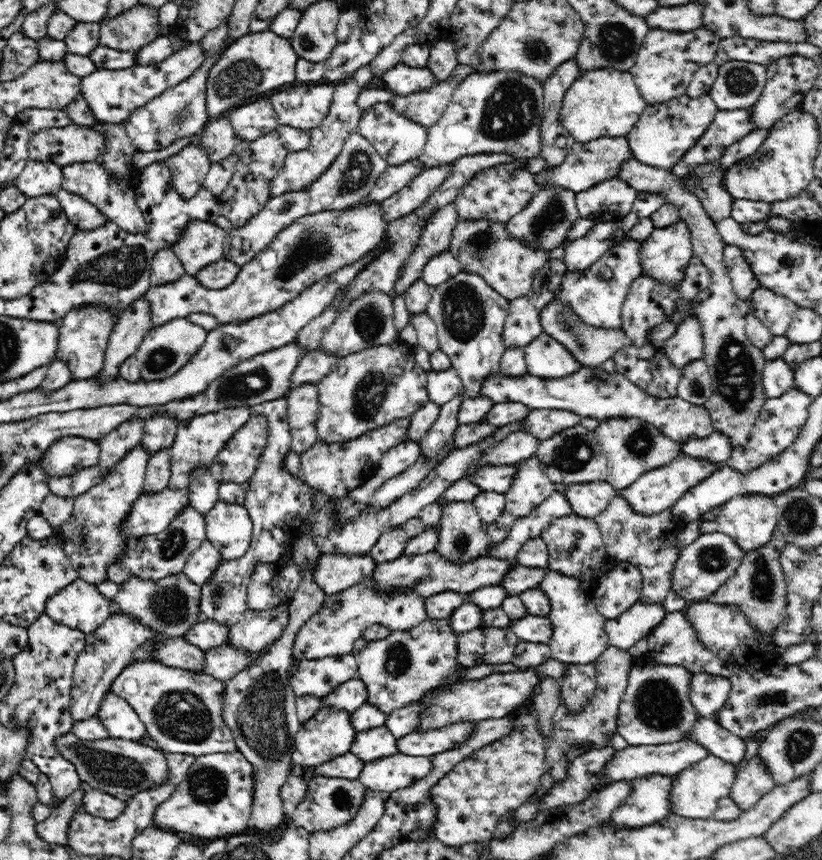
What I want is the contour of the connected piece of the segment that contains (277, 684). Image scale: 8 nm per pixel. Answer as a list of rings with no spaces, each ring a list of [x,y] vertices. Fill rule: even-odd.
[[[301,532],[297,540],[291,544],[292,557],[303,570],[304,580],[293,598],[288,602],[289,622],[284,633],[272,646],[253,661],[244,670],[237,672],[232,678],[223,680],[224,696],[222,696],[223,720],[232,732],[236,750],[246,757],[252,772],[252,808],[250,826],[269,833],[278,826],[289,825],[289,818],[282,809],[281,788],[291,774],[290,757],[295,750],[295,736],[300,731],[301,723],[297,714],[296,695],[289,683],[289,668],[296,659],[293,646],[296,633],[322,607],[325,593],[317,588],[310,568],[316,564],[318,545],[309,532]]]

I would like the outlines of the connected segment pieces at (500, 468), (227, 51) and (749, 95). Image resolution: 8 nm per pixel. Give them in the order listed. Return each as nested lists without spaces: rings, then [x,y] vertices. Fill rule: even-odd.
[[[482,464],[474,472],[466,473],[466,478],[474,483],[480,491],[505,494],[512,486],[516,474],[514,465]]]
[[[272,31],[251,32],[236,38],[220,51],[220,58],[208,68],[205,95],[207,114],[210,120],[225,116],[232,109],[245,104],[253,96],[272,92],[284,84],[295,85],[295,66],[298,55],[288,39]]]
[[[728,60],[718,66],[716,80],[708,93],[718,111],[750,109],[766,84],[766,67],[738,60]]]

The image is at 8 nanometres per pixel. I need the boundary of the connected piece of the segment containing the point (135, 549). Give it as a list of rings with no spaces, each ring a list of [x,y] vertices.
[[[192,505],[184,506],[171,520],[164,532],[154,536],[143,536],[125,544],[123,554],[106,566],[104,578],[116,585],[124,584],[132,577],[137,580],[160,581],[166,576],[182,572],[188,558],[206,539],[203,514]]]

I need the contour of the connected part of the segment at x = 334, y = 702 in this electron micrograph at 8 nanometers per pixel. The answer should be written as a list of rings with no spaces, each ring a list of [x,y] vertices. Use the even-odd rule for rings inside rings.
[[[358,676],[334,687],[332,692],[320,698],[321,707],[328,707],[336,711],[348,713],[354,712],[356,708],[366,703],[366,689],[364,683],[358,680]]]

